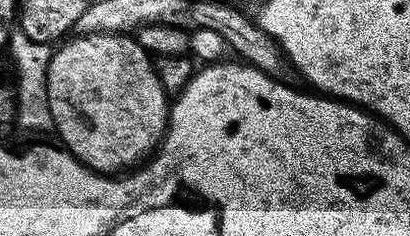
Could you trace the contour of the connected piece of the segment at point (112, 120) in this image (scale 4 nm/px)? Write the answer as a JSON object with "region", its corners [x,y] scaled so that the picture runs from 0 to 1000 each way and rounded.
{"region":[[[315,140],[190,144],[154,174],[117,271],[115,390],[149,614],[241,737],[278,746],[354,691],[405,559],[405,377],[380,322],[368,233]]]}

